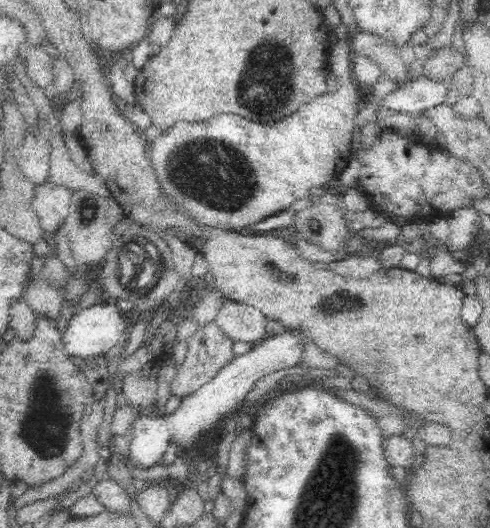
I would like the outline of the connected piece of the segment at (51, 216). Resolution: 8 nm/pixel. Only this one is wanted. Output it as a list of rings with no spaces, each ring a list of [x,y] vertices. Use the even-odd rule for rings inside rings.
[[[48,177],[33,189],[31,207],[39,216],[40,227],[47,234],[54,234],[68,215],[73,189],[55,185]]]

